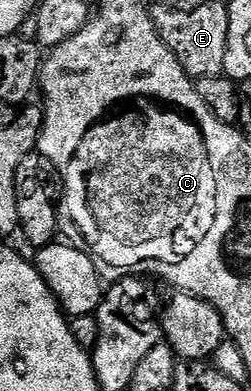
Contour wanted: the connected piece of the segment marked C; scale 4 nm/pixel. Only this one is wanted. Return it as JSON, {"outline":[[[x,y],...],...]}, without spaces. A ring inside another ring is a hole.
{"outline":[[[175,111],[172,117],[167,113],[161,114],[159,121],[153,122],[152,125],[122,125],[119,121],[111,120],[104,119],[91,128],[85,135],[81,147],[77,147],[73,159],[65,167],[65,173],[67,173],[67,209],[71,212],[76,227],[83,232],[84,239],[88,241],[86,244],[92,250],[100,249],[105,260],[115,261],[116,267],[123,269],[119,271],[134,270],[131,268],[134,267],[135,261],[178,262],[190,255],[197,247],[197,243],[201,243],[201,239],[205,239],[205,235],[209,235],[209,231],[217,219],[217,179],[213,171],[213,163],[209,159],[203,131],[195,124],[194,120],[188,119],[179,111]]]}

